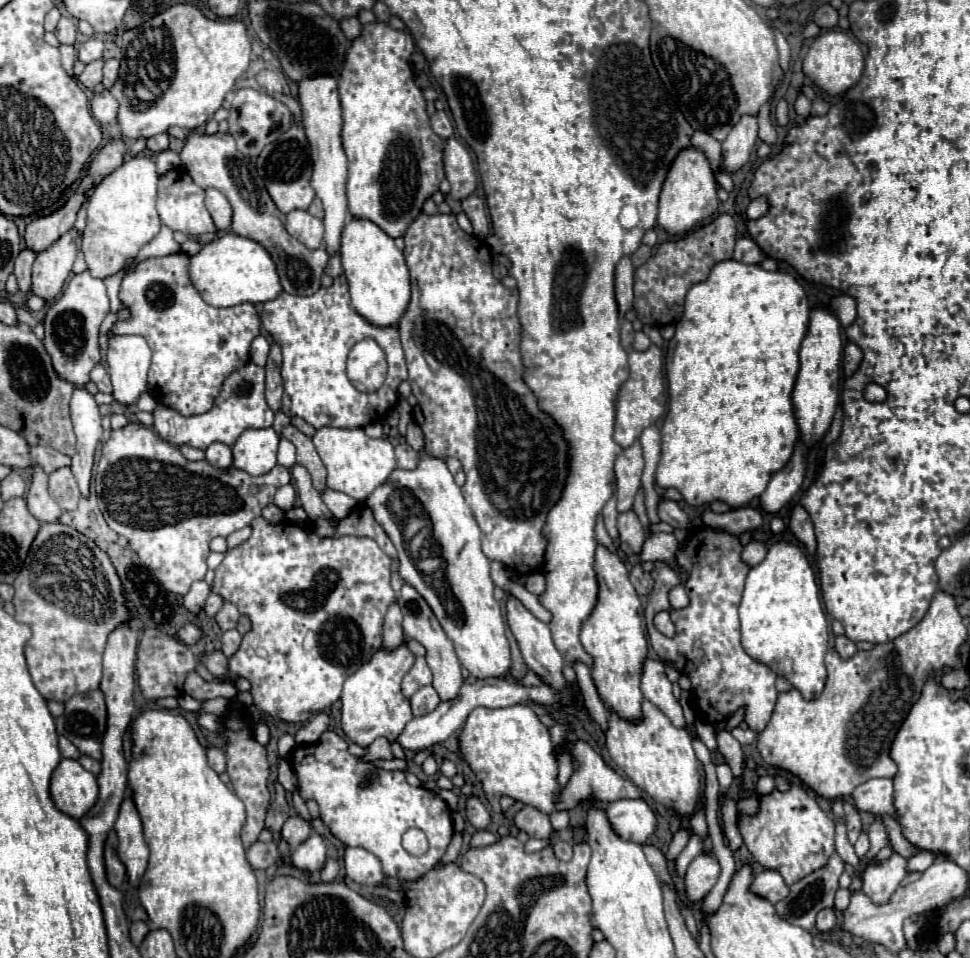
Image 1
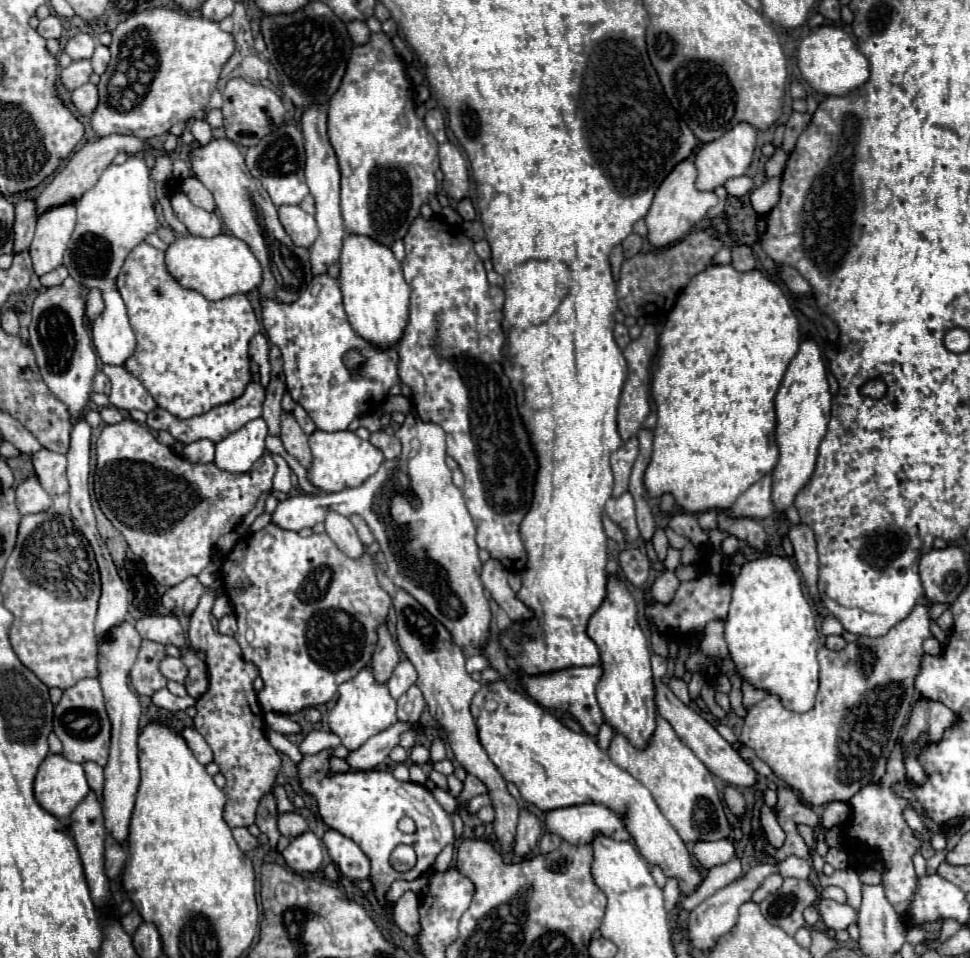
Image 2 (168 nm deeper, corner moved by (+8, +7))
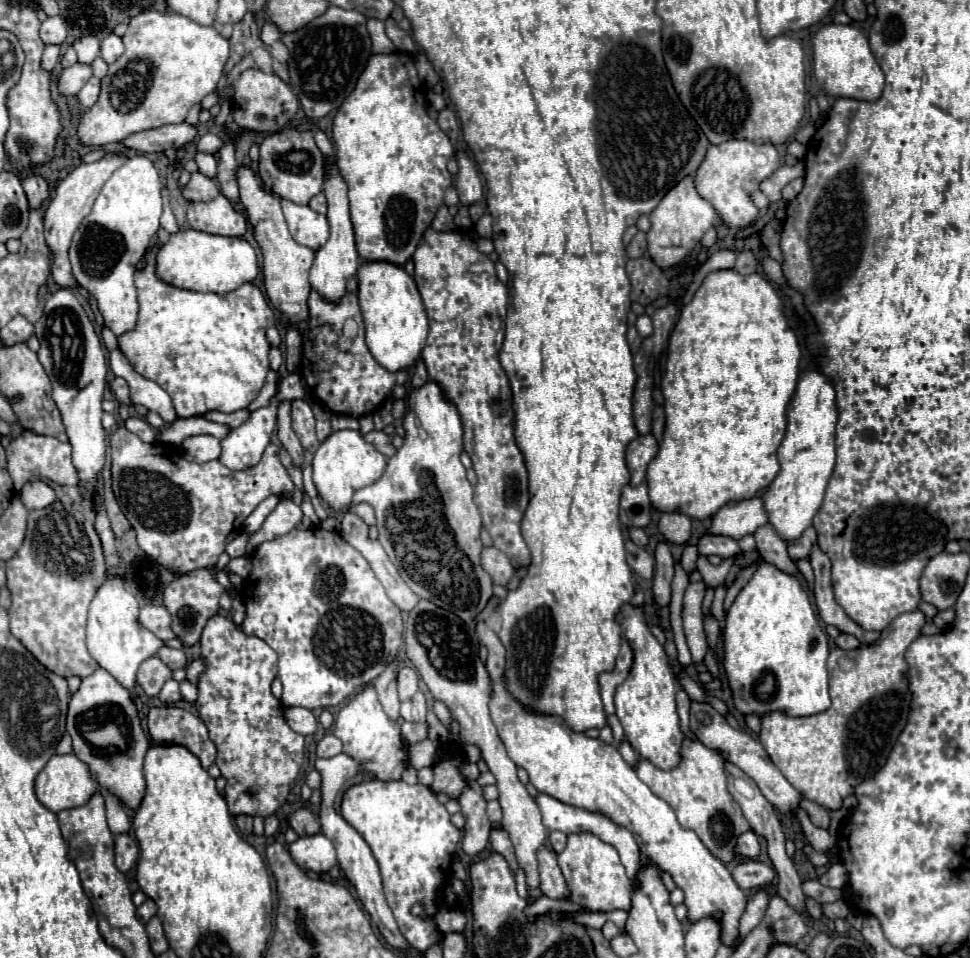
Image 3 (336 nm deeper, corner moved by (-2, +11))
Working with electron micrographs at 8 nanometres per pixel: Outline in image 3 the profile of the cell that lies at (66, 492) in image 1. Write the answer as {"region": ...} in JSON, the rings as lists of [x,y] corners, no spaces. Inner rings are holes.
{"region":[[[24,429],[6,447],[6,463],[8,463],[10,477],[14,481],[14,489],[20,491],[22,485],[26,481],[30,481],[32,477],[44,477],[44,479],[54,481],[58,485],[76,485],[78,483],[78,473],[76,473],[76,469],[72,465],[72,457],[70,455],[72,455],[70,443],[62,443],[62,441],[58,441],[54,437],[36,435],[32,431]]]}

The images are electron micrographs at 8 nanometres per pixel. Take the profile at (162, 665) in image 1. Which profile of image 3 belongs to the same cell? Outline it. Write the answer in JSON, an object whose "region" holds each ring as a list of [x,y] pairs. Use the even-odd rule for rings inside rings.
{"region":[[[150,657],[142,661],[138,673],[136,673],[136,683],[144,689],[148,697],[156,697],[162,689],[162,685],[172,677],[172,671],[156,657]]]}

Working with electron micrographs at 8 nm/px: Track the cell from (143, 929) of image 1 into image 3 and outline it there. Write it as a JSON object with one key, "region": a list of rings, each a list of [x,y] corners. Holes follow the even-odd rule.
{"region":[[[146,899],[140,907],[138,907],[138,917],[142,923],[148,923],[150,917],[156,915],[156,903],[152,899]]]}

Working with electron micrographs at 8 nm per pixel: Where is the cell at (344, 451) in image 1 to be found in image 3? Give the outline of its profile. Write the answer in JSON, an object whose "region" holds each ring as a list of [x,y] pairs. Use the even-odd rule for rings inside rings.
{"region":[[[344,429],[344,431],[334,431],[324,443],[320,443],[312,467],[314,467],[314,485],[318,489],[320,499],[332,511],[342,513],[352,505],[352,495],[360,487],[372,485],[376,479],[380,479],[386,467],[386,457],[378,453],[370,443],[366,443],[360,431]]]}

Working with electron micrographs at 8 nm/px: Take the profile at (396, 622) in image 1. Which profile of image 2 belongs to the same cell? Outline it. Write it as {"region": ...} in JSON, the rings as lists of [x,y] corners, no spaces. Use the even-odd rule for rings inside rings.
{"region":[[[380,625],[376,651],[372,655],[372,671],[374,671],[376,679],[386,683],[390,679],[394,667],[398,665],[398,661],[400,661],[400,655],[398,655],[396,643],[392,641],[392,635],[388,633],[388,627]]]}

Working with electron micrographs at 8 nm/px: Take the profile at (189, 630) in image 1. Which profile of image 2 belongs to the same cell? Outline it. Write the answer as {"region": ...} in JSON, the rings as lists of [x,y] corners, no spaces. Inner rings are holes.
{"region":[[[146,615],[136,621],[136,629],[142,635],[142,639],[154,639],[162,645],[176,645],[184,647],[186,637],[180,621],[174,615]]]}

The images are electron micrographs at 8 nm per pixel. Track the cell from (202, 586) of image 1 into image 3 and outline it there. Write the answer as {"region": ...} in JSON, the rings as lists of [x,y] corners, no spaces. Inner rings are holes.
{"region":[[[196,569],[196,571],[190,571],[190,573],[182,575],[182,577],[176,577],[164,589],[162,605],[172,615],[172,631],[176,635],[176,639],[182,641],[184,647],[192,647],[200,641],[200,635],[202,635],[202,629],[204,629],[206,621],[212,615],[216,615],[218,609],[220,609],[218,599],[220,599],[222,593],[226,593],[226,589],[222,585],[218,585],[218,581],[212,577],[212,573],[208,569]]]}

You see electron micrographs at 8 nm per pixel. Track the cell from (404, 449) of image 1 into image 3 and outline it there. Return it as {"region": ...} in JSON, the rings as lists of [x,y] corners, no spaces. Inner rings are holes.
{"region":[[[370,431],[370,433],[364,435],[364,439],[366,439],[368,443],[372,443],[372,445],[376,447],[376,451],[380,451],[380,453],[386,455],[386,457],[392,457],[392,455],[396,453],[392,441],[390,441],[388,435],[382,433],[382,431]]]}

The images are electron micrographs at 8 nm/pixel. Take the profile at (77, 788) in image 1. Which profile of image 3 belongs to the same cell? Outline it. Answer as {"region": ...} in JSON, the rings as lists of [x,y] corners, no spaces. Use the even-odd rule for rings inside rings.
{"region":[[[74,753],[70,755],[52,755],[50,761],[46,763],[46,767],[38,773],[36,781],[34,781],[34,791],[38,801],[50,809],[52,813],[64,811],[64,809],[72,809],[72,807],[80,807],[84,805],[94,791],[98,791],[98,783],[92,779],[90,769],[86,763],[82,763]]]}

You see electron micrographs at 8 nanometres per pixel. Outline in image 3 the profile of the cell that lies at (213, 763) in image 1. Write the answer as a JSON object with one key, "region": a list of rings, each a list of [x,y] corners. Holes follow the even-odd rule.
{"region":[[[152,707],[148,711],[148,731],[152,743],[176,743],[186,747],[208,769],[216,759],[216,747],[208,737],[208,729],[200,717],[180,707]]]}

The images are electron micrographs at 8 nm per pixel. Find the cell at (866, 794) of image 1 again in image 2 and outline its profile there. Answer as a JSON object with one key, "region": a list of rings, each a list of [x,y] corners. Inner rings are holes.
{"region":[[[906,809],[906,811],[904,811],[904,819],[906,819],[906,823],[908,823],[908,827],[910,827],[912,831],[920,831],[926,839],[930,839],[930,831],[924,827],[922,819],[914,813],[914,809],[910,809],[910,811]]]}

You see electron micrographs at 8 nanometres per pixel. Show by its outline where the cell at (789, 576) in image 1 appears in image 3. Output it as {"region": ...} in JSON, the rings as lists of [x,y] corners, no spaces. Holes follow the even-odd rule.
{"region":[[[762,563],[746,587],[738,593],[732,607],[726,611],[724,625],[724,671],[730,683],[734,707],[742,715],[764,717],[772,711],[786,713],[790,717],[806,717],[822,713],[830,707],[828,695],[828,635],[818,623],[818,615],[810,603],[804,583],[774,565]]]}

